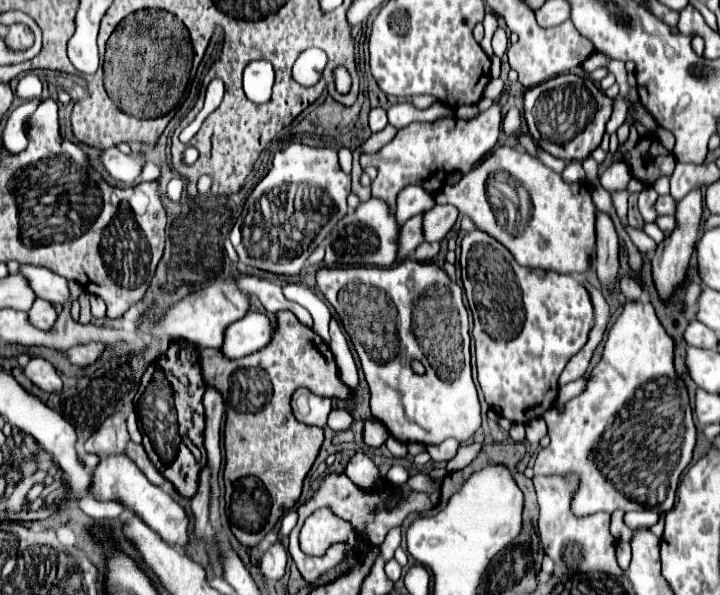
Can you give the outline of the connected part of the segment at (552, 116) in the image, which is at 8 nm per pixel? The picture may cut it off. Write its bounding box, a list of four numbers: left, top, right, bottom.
[525,73,613,161]

